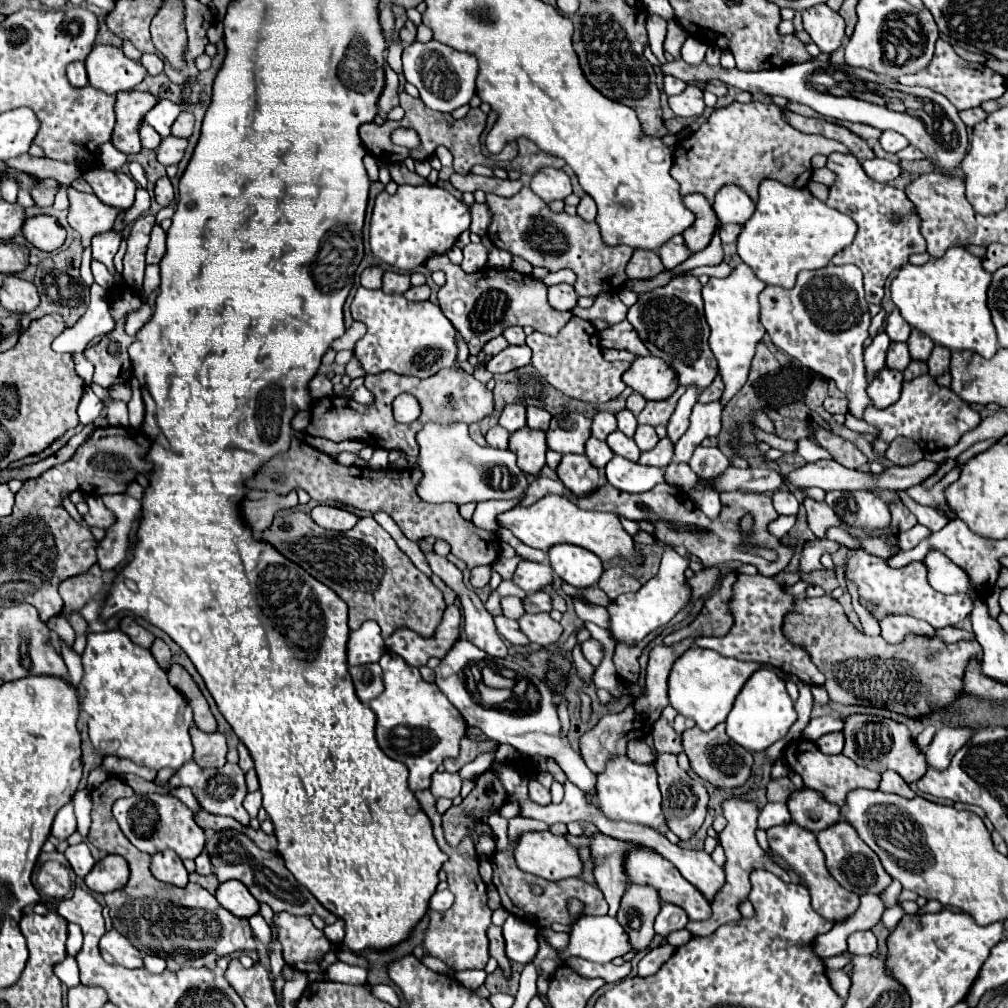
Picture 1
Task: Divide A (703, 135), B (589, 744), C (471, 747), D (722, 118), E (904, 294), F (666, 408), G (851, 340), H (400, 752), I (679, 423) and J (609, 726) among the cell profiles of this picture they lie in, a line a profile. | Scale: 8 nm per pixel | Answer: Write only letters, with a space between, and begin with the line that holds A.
A D
B J
C
E
F
G
H
I

